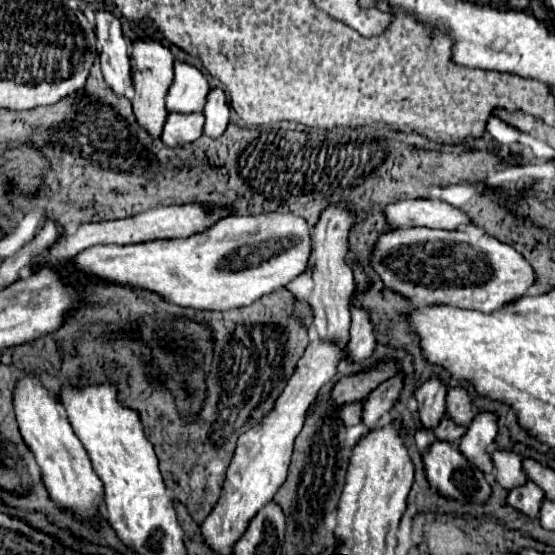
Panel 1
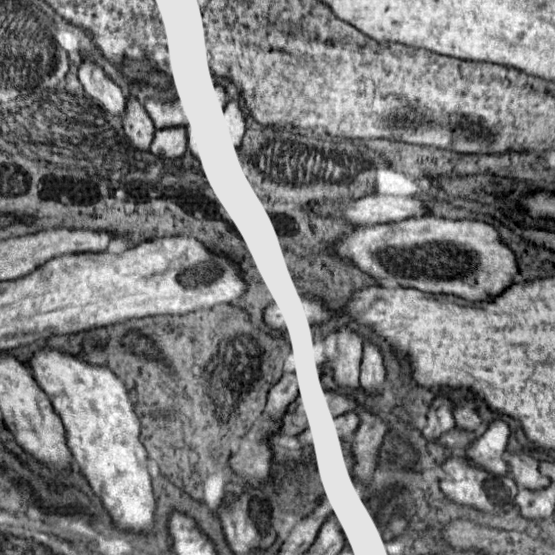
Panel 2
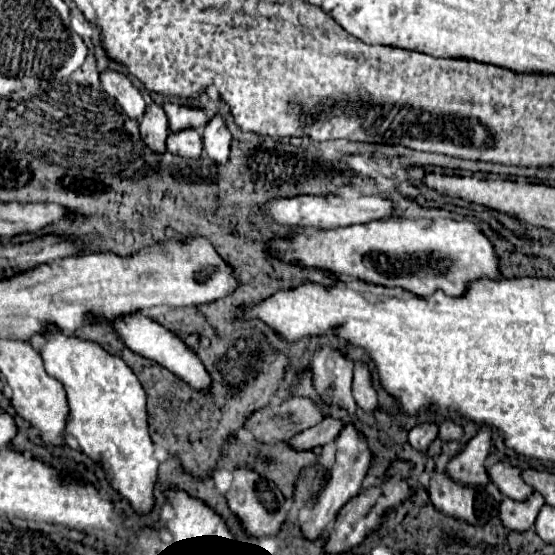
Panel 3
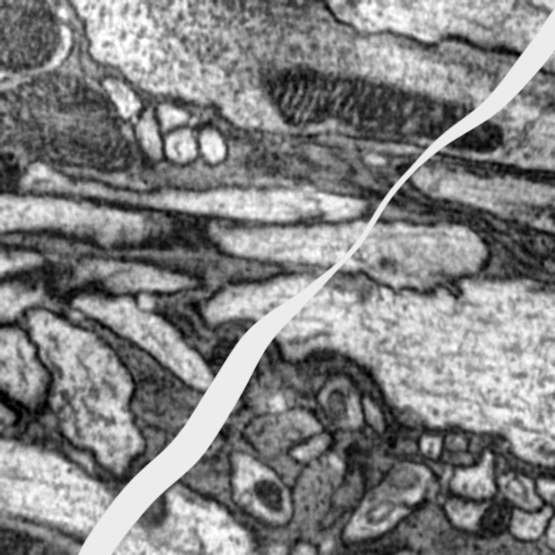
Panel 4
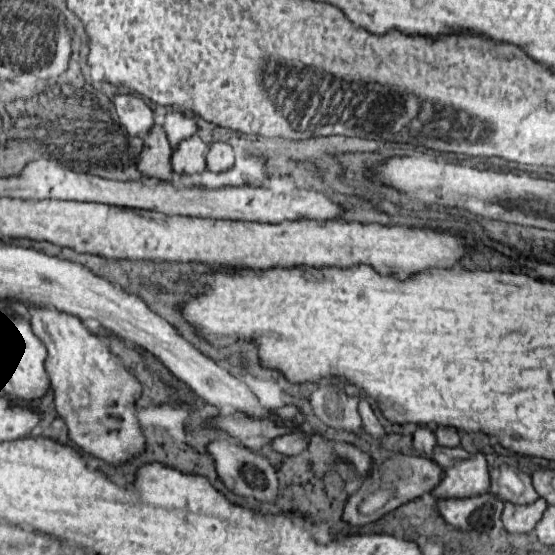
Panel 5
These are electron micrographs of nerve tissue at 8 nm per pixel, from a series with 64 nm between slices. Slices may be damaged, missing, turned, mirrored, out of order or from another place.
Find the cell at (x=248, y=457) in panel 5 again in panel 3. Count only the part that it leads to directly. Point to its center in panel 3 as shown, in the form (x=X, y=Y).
(x=261, y=506)

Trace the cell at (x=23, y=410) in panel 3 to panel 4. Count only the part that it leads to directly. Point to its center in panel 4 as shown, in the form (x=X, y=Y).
(x=18, y=374)

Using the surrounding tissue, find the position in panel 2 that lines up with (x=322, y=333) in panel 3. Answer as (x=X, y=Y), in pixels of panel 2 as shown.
(x=332, y=330)

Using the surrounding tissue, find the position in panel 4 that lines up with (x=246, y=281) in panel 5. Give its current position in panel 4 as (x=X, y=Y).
(x=240, y=276)

